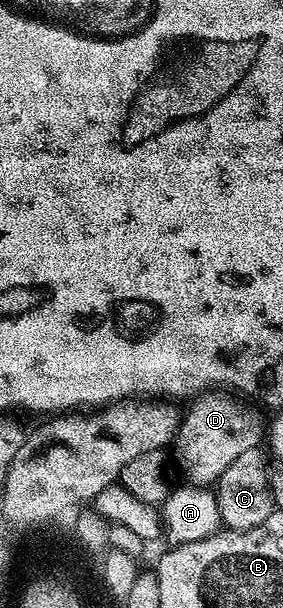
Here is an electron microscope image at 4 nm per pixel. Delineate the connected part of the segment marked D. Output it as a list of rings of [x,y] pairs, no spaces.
[[[205,392],[189,405],[193,406],[188,411],[183,411],[174,446],[180,449],[189,483],[215,484],[242,452],[257,449],[265,441],[266,418],[264,422],[263,416],[248,402],[251,401],[232,392]]]

